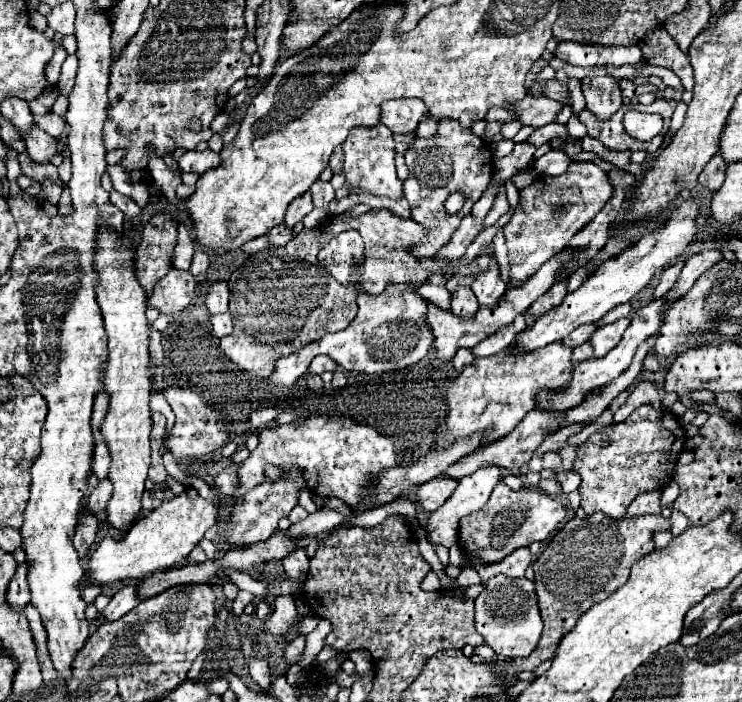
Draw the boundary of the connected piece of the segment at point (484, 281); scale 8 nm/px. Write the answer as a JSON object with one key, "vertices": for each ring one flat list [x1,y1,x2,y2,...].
{"vertices":[[490,261,490,269,486,273,476,275,472,283,472,291,480,305,496,305,502,297,502,293,508,289,508,285,500,277,500,267,496,261]]}

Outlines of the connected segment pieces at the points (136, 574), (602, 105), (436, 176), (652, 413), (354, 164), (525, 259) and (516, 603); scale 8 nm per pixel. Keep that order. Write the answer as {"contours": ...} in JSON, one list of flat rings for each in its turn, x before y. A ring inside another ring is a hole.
{"contours":[[[180,493,168,501,162,501,162,505,148,517,136,521,126,537,114,539,106,535,88,561,86,577,96,585,112,585,114,581,144,579,156,571,180,567,204,533,216,525,216,521,218,509,214,499,202,499,200,495,188,497,186,493]],[[596,69,582,79,582,89,586,97,586,109,598,119,608,119,622,107,622,95,618,79,606,69]],[[442,119,438,131,428,139,414,139,414,143,404,153,410,177,404,181,404,197,410,203,412,219,426,229,426,237,414,245,414,255,434,257,434,253,450,239,458,229,462,217,466,217,472,205,482,197,492,179,492,155,490,147,482,137,476,137,472,129,458,125,454,119],[460,191,464,195,464,207,458,215,450,215,444,209,446,199]],[[650,405,634,409,626,421,612,425,602,433,594,433,578,447,578,459,572,468,582,475,582,509,588,515,602,511,610,517,622,517,636,495,646,491,662,491,670,483,678,459,678,453,672,451,670,445,684,445,684,439,686,433,678,419,666,411,656,411],[602,439,610,439,612,443,602,447]],[[378,123,374,129,352,129,350,137,344,141,344,173,350,191,354,191,356,187,364,187,378,197,402,197,402,181,396,177,394,155,396,149,392,131,386,125]],[[580,161,570,163,562,175,540,175,532,185,520,189,520,203,514,209,510,223,504,227,506,247,510,259,508,285,522,285,526,277,532,277,554,253,560,253,568,241,606,205,614,187,608,173,596,163]],[[496,575,482,587,482,593,476,597,476,631,486,639,500,659,528,657,536,649,542,635,542,619,536,603,534,583,526,577,512,579,506,575]]]}

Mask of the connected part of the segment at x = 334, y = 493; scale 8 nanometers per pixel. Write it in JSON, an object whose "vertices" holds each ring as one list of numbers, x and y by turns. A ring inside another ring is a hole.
{"vertices":[[320,415,320,417,312,417,306,423,322,423,322,427,300,427,300,425,282,425,276,429,264,429,260,431,260,445,250,453,250,457,238,465,238,477,240,477,240,487,236,489,236,497,242,497,246,491,250,491,252,487,264,483,266,475,264,475,264,467,268,463,272,465,296,465,304,469,304,477,306,477,306,485,310,485,310,493,312,495,320,495,320,497,338,497,340,501,344,501,350,507,356,507,362,499,362,495,374,493,376,489,364,489,362,483,370,477,370,475,378,475,384,469,396,467,396,449,394,445,378,435,372,427,362,425,352,421,350,417,328,417,328,415]]}

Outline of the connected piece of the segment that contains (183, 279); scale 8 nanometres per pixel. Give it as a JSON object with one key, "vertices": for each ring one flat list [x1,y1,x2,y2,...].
{"vertices":[[172,269,154,287,154,293,148,299,148,305,158,309,160,313,176,313,176,311,182,311,192,301,194,291,196,291,196,281,192,273]]}

